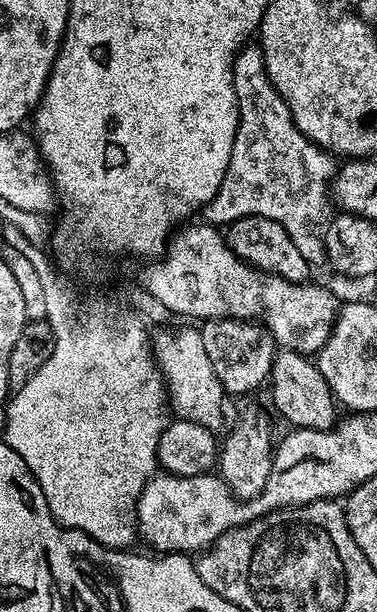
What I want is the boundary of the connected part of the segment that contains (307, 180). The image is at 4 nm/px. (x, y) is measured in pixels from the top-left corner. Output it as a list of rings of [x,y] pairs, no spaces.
[[[245,47],[241,49],[236,55],[236,62],[232,65],[232,74],[234,75],[234,91],[236,92],[236,102],[238,103],[238,111],[240,112],[240,122],[238,123],[238,131],[234,139],[234,151],[230,155],[230,167],[222,179],[222,187],[218,191],[218,195],[214,195],[214,199],[208,205],[204,206],[202,210],[203,216],[208,216],[205,217],[207,224],[217,227],[227,227],[233,221],[237,221],[243,217],[265,217],[266,219],[270,219],[274,223],[281,225],[286,231],[286,235],[290,235],[294,247],[298,247],[298,251],[302,251],[302,259],[306,259],[309,266],[316,267],[319,261],[323,262],[325,260],[324,236],[328,231],[330,218],[334,213],[334,205],[330,200],[330,186],[333,177],[336,176],[337,162],[334,160],[333,154],[329,153],[328,150],[315,145],[313,141],[306,139],[306,135],[302,135],[302,131],[298,131],[298,127],[290,115],[290,107],[286,107],[286,103],[280,98],[278,91],[270,83],[268,72],[264,69],[264,55],[260,52],[259,48],[252,47],[251,49],[251,47]]]

